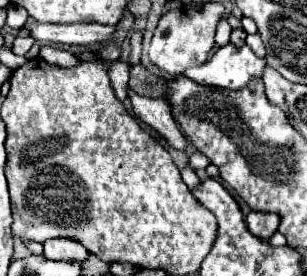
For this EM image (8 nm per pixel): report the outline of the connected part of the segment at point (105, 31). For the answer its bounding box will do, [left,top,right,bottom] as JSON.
[25,18,115,44]

